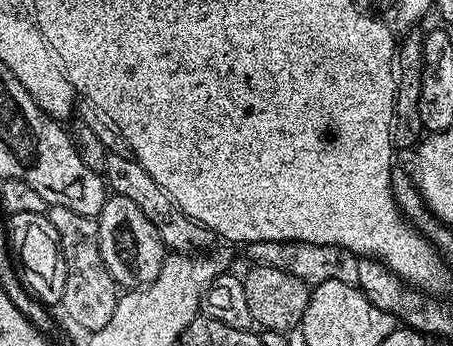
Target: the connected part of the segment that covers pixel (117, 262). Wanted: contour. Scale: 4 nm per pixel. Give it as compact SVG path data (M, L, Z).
M111 193L96 221L100 236L100 256L104 256L104 264L119 287L126 290L140 289L152 284L156 276L160 276L167 248L160 240L160 232L152 228L152 220L148 220L148 216L136 208L134 201L128 200L128 196Z

